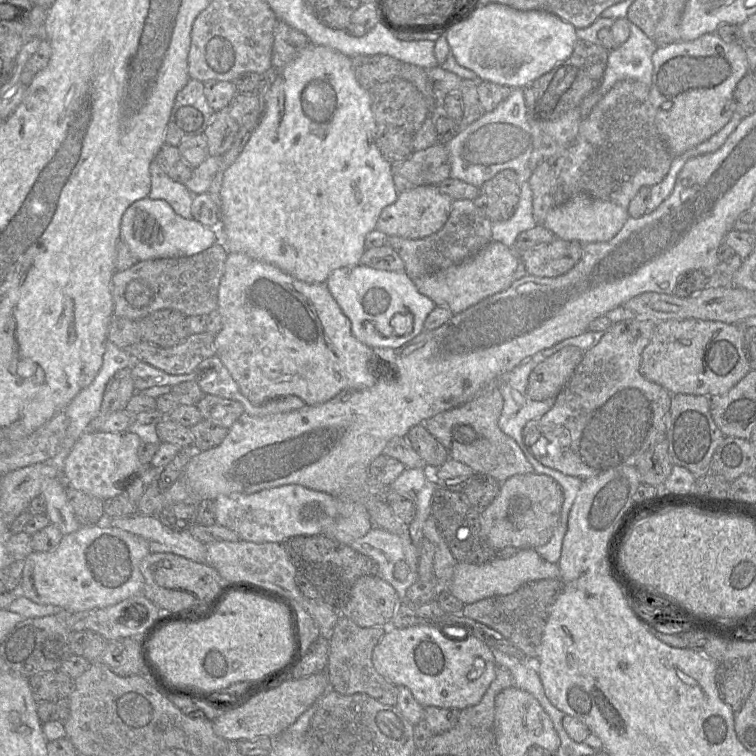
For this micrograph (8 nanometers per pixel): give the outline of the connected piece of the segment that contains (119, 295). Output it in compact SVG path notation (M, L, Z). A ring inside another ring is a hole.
M220 240L206 250L192 256L138 261L126 270L115 271L112 279L113 316L138 321L160 309L174 309L185 317L208 316L212 311L218 309L218 289L228 253Z

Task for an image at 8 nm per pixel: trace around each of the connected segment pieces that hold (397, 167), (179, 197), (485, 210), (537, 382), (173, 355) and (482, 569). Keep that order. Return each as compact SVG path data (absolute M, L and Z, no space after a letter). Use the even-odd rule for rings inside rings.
M441 144L414 151L407 159L391 164L399 193L418 186L439 185L450 177L451 172L448 151Z
M153 160L150 164L151 189L148 197L165 200L176 214L186 219L193 219L191 205L193 196L187 187L171 179Z
M504 169L483 183L478 196L472 201L492 223L506 221L514 215L518 207L521 184L522 181L516 171Z
M569 345L541 361L529 375L527 395L536 401L554 399L582 360L583 353Z
M207 331L190 334L183 342L168 348L138 341L124 349L135 361L144 362L171 375L191 373L204 359L216 355L215 336Z
M520 549L510 558L495 558L485 564L457 563L447 590L464 605L479 600L513 593L526 582L559 577L557 563L550 563L534 549Z

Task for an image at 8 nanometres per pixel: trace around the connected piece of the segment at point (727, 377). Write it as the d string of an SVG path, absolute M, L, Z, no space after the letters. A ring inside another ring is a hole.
M701 319L657 322L641 356L639 371L670 394L713 396L727 393L751 367L744 351L740 324Z

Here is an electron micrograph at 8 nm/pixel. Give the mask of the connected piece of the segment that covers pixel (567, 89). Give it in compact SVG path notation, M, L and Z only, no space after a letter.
M578 39L569 58L559 62L549 72L523 88L528 123L529 118L541 121L557 120L565 113L578 108L601 84L609 52L602 46Z

